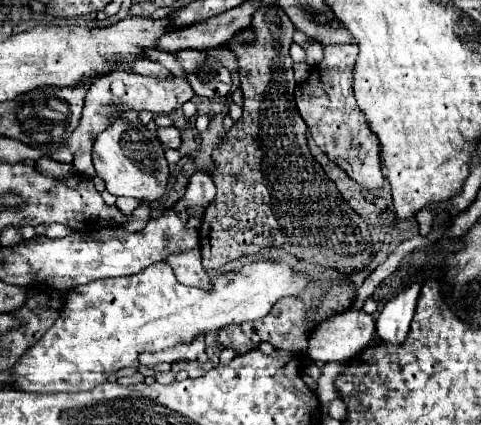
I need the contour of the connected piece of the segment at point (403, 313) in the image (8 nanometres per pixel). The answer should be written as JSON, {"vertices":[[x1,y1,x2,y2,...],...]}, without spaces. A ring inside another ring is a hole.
{"vertices":[[413,283,383,307,377,319,377,333,385,343,403,343,409,335,409,323,415,313,419,289,421,285]]}

